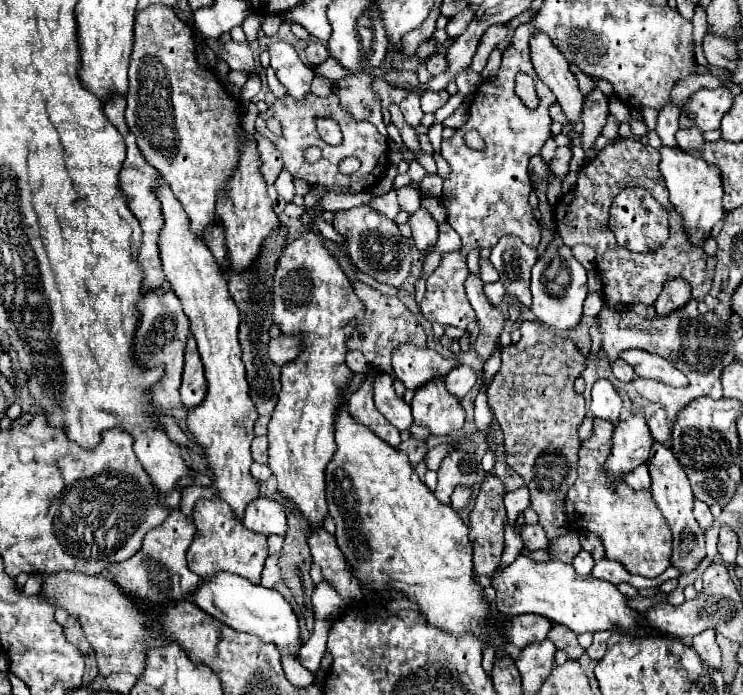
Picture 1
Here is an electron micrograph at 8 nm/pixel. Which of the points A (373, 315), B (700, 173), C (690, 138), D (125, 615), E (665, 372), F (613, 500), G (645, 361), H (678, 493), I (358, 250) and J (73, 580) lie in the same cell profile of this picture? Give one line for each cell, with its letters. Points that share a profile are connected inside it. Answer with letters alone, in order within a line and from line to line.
A
B
C
D J
E G
F
H
I

